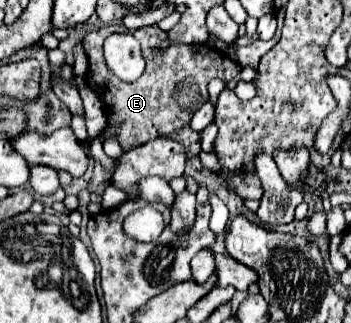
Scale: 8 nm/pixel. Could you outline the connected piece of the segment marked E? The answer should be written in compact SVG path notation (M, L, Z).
M107 26L95 32L89 32L83 38L83 48L89 58L89 74L87 86L95 90L101 98L105 90L111 90L111 114L107 118L107 128L103 136L115 134L121 142L123 150L131 150L149 140L173 134L175 130L187 126L193 112L207 102L207 84L213 78L221 78L225 84L231 82L243 68L225 54L209 48L207 44L171 44L165 50L155 50L157 44L167 40L167 32L159 26L145 28L145 60L147 68L137 82L119 80L103 60L103 42L113 32L127 32L121 26Z

